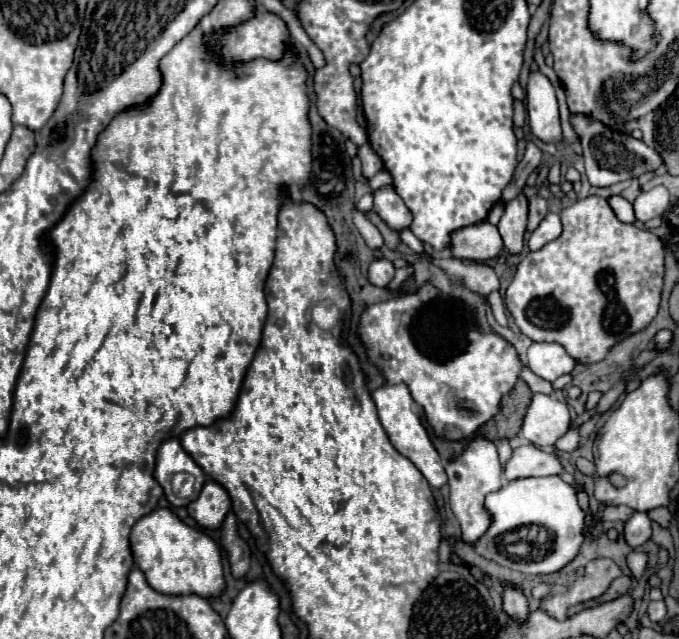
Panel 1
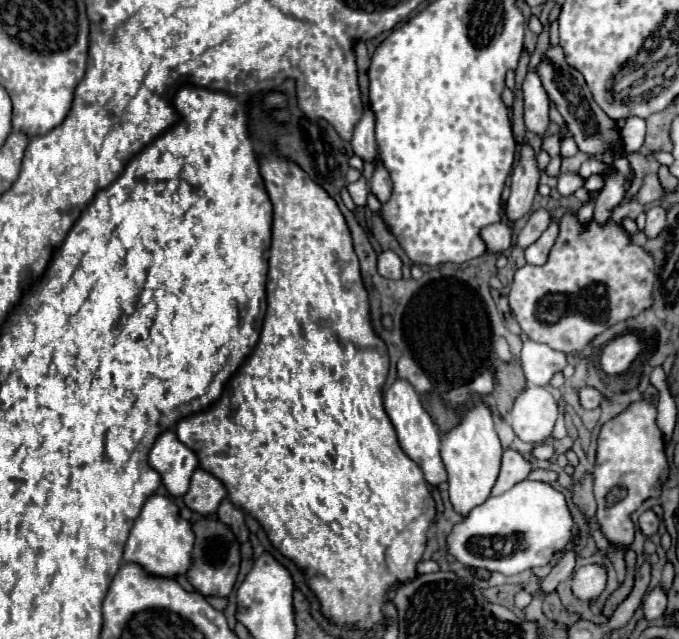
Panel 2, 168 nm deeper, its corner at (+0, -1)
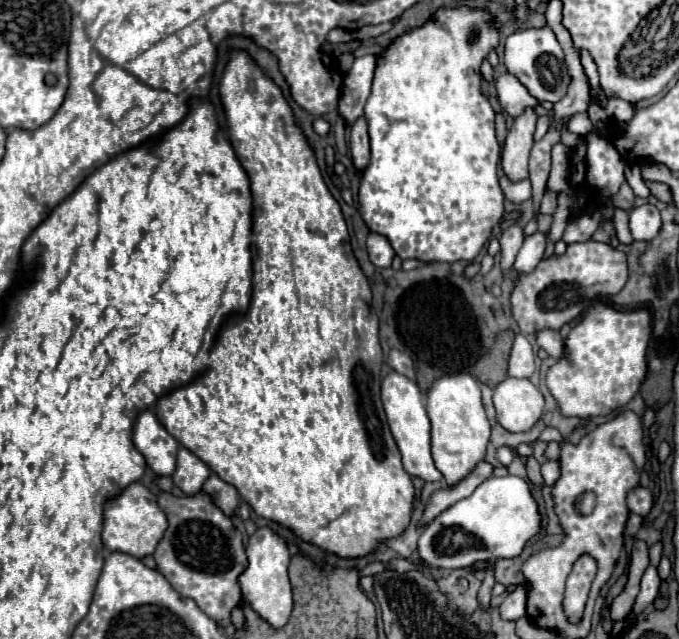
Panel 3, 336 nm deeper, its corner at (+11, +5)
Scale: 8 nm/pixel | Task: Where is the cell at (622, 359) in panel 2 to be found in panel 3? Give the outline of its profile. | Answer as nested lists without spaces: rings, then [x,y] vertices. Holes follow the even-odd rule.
[[[595,299],[565,339],[567,357],[549,367],[545,383],[563,417],[599,417],[627,405],[647,375],[647,343],[652,315],[648,309],[623,311]]]

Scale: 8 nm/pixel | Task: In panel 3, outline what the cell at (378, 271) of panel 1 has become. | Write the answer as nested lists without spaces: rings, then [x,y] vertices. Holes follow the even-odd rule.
[[[371,233],[367,237],[367,251],[369,251],[369,259],[375,267],[389,267],[393,261],[393,247],[389,243],[389,239],[385,239],[383,235]]]

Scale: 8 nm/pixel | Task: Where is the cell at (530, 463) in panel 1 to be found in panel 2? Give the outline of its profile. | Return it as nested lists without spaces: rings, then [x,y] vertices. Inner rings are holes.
[[[506,449],[504,457],[502,457],[502,469],[500,469],[498,481],[492,489],[492,495],[500,495],[500,493],[508,491],[516,483],[524,481],[532,471],[534,471],[534,467],[524,455],[520,455],[514,449]]]

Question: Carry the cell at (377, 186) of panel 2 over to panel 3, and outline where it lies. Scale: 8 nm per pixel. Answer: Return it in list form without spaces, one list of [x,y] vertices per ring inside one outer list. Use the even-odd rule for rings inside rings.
[[[361,117],[349,125],[349,147],[351,147],[353,165],[359,171],[363,171],[369,163],[369,135],[367,135],[365,117]]]

